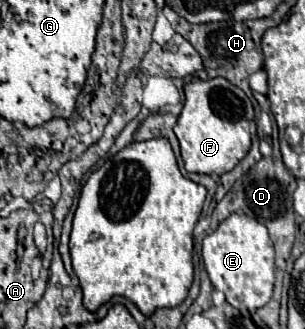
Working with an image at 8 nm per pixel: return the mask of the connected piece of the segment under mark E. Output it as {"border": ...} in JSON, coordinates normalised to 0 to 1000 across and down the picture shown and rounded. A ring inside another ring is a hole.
{"border":[[[764,647],[744,660],[692,714],[666,726],[666,799],[685,830],[685,848],[711,884],[725,884],[744,903],[744,921],[757,921],[770,939],[856,939],[862,927],[882,921],[895,897],[895,860],[902,860],[902,769],[895,769],[895,739],[882,726],[875,690],[856,684],[849,672]]]}

